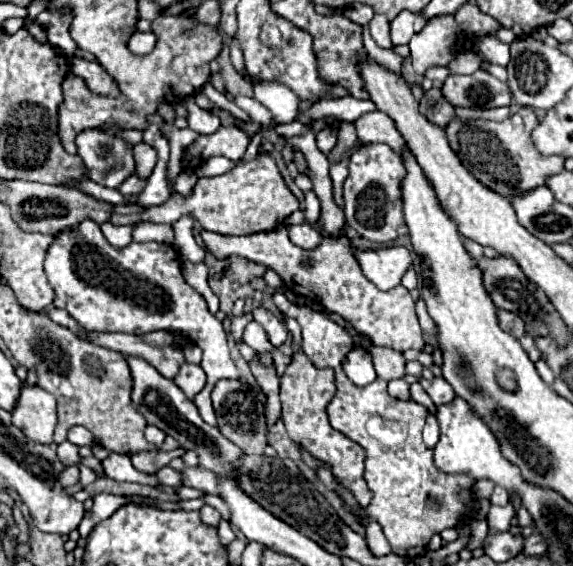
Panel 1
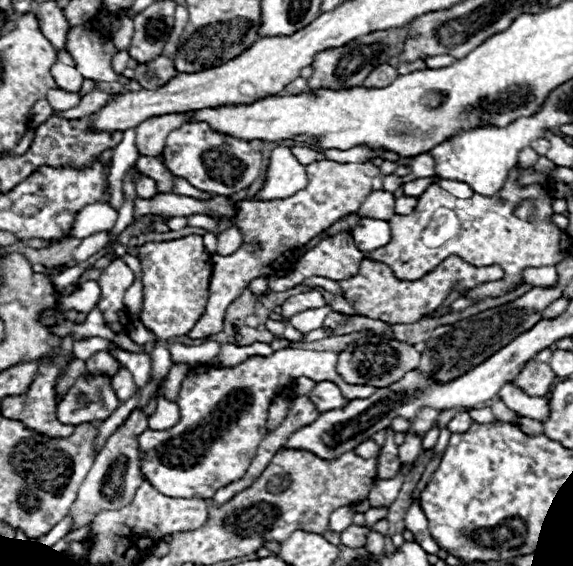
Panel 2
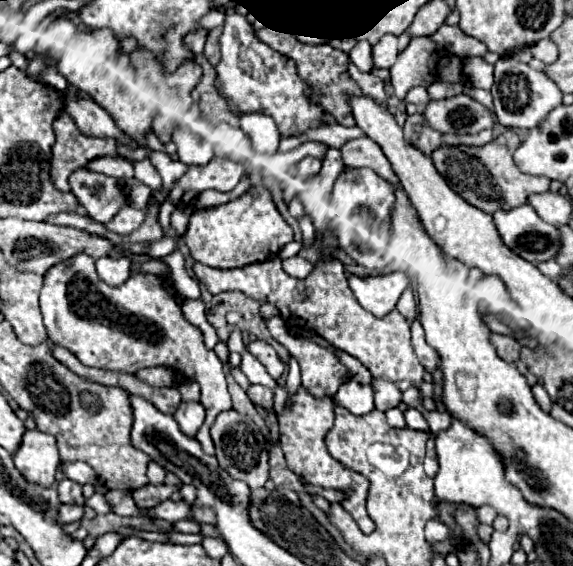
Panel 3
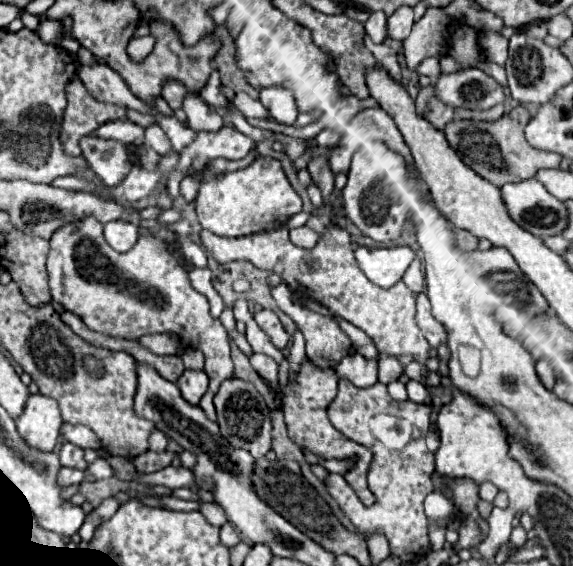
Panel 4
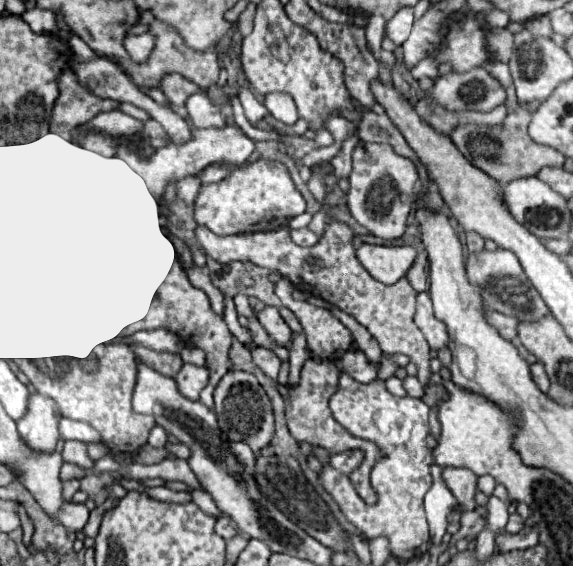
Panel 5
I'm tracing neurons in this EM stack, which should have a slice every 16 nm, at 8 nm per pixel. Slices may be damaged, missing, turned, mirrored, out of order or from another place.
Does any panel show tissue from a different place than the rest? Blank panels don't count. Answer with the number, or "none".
none

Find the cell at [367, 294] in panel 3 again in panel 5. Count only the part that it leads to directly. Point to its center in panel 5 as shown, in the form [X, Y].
[388, 263]

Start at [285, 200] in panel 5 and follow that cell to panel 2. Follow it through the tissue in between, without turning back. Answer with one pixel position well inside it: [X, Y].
[176, 276]

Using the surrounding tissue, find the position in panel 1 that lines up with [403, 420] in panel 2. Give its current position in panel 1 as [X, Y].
[194, 460]

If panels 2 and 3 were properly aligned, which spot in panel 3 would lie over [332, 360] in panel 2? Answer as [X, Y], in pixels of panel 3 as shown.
[225, 407]

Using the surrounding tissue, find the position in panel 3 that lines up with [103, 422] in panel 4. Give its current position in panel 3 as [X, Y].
[101, 457]

